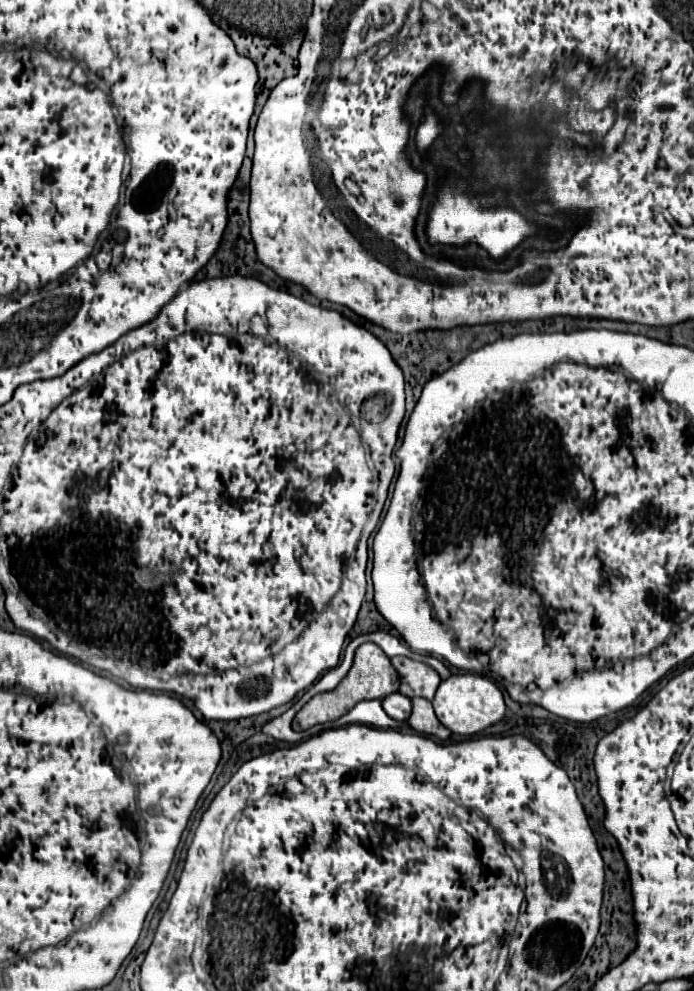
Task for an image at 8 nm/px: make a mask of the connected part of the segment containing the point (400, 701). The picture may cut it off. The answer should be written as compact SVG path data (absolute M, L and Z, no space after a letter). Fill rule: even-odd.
M394 693L394 695L390 695L390 697L384 697L384 699L382 699L382 707L384 707L384 711L386 711L392 719L396 719L396 721L400 721L400 723L408 721L408 717L410 717L410 713L412 713L410 699L404 697L402 693Z

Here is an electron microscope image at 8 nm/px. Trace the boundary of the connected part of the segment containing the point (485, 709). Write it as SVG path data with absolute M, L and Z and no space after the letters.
M458 673L450 675L446 681L440 683L436 697L432 701L434 711L442 725L446 725L456 735L474 735L482 729L498 723L506 713L506 703L502 691L496 687L496 683L484 675L476 673Z

